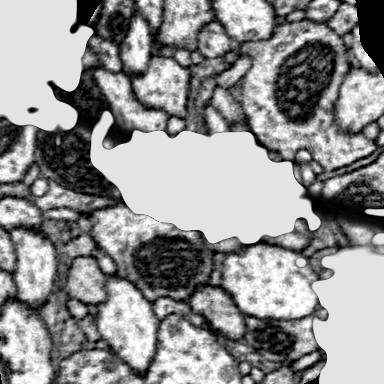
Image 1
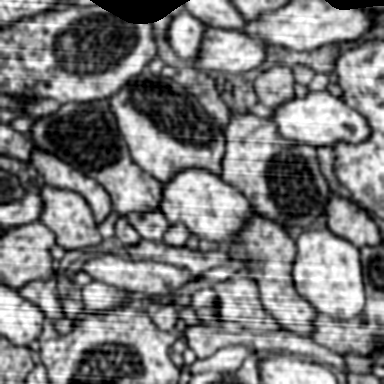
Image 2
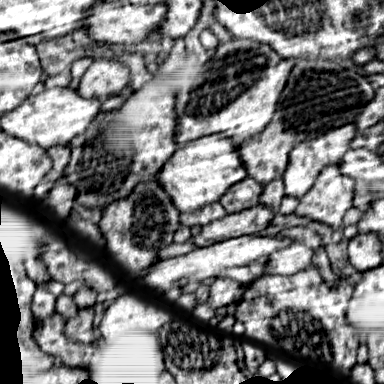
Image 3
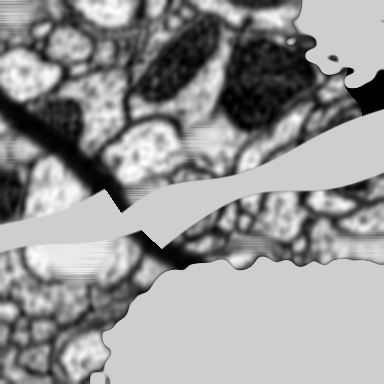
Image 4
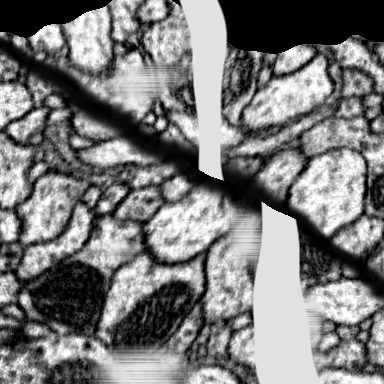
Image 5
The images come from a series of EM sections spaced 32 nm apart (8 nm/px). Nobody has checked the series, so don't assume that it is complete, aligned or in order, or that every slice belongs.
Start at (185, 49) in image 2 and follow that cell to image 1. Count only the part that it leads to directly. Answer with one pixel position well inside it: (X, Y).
(14, 212)

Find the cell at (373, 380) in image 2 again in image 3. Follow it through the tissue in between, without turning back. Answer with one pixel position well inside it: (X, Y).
(79, 328)

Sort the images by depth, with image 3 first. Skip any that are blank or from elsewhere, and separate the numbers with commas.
3, 1, 4, 5, 2

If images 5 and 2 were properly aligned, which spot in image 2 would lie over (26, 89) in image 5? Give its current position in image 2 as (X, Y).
(39, 336)

